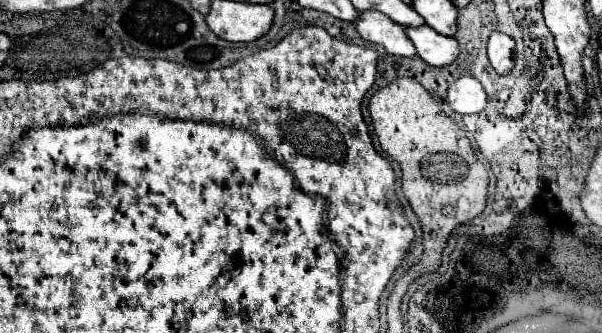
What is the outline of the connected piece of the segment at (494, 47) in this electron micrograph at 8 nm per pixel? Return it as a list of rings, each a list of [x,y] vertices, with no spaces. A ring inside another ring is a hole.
[[[494,32],[488,38],[488,58],[492,68],[506,76],[510,74],[510,70],[514,68],[514,60],[516,60],[516,44],[510,36],[502,34],[502,32]]]

